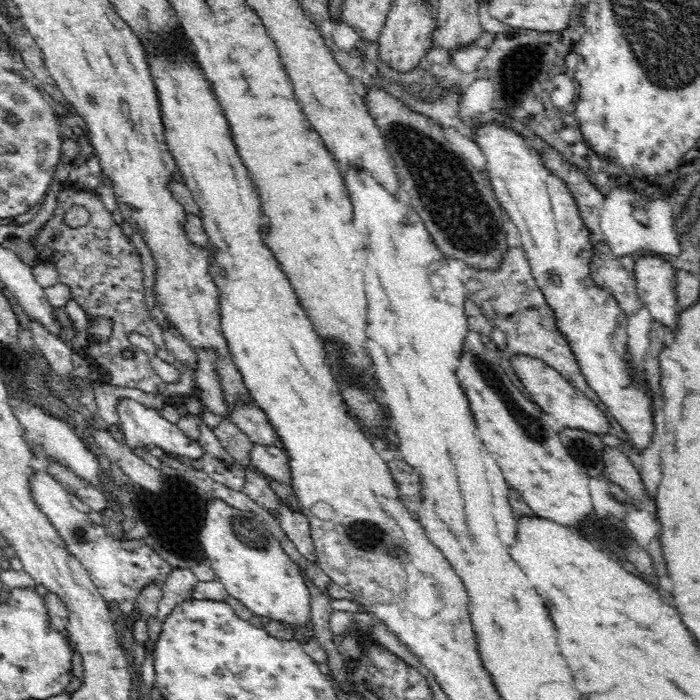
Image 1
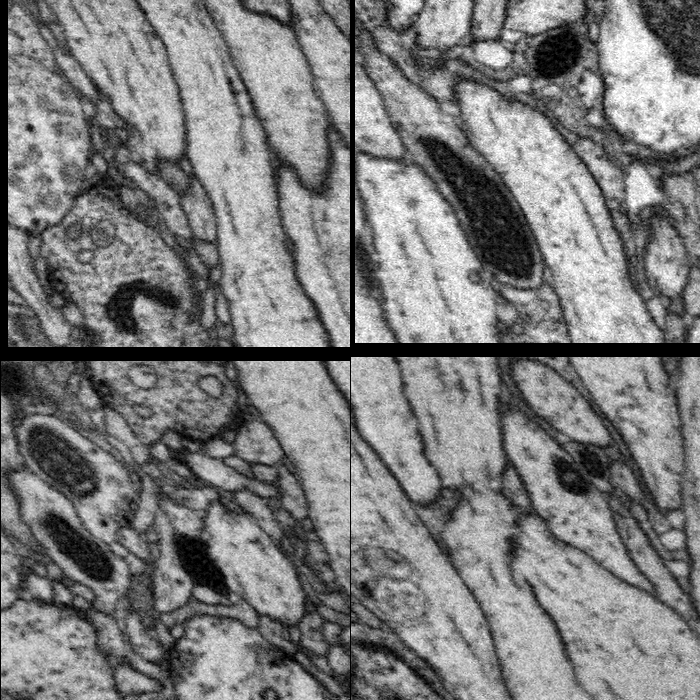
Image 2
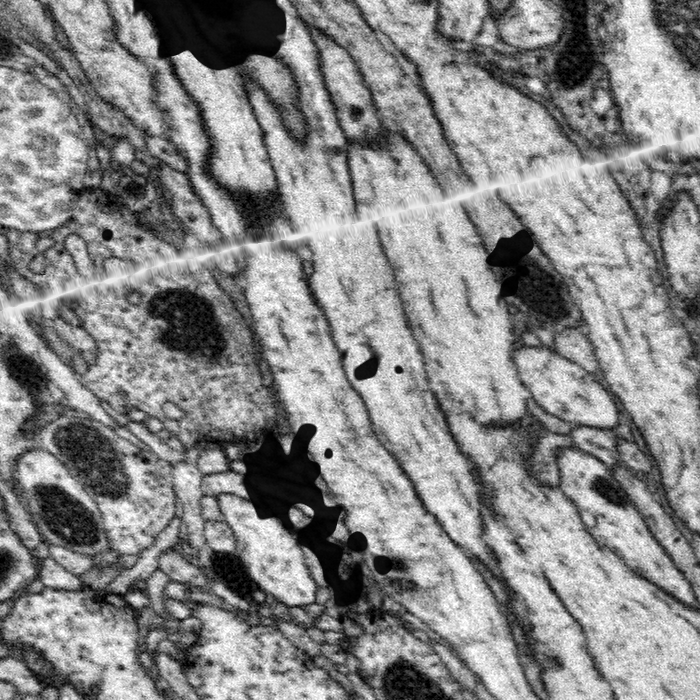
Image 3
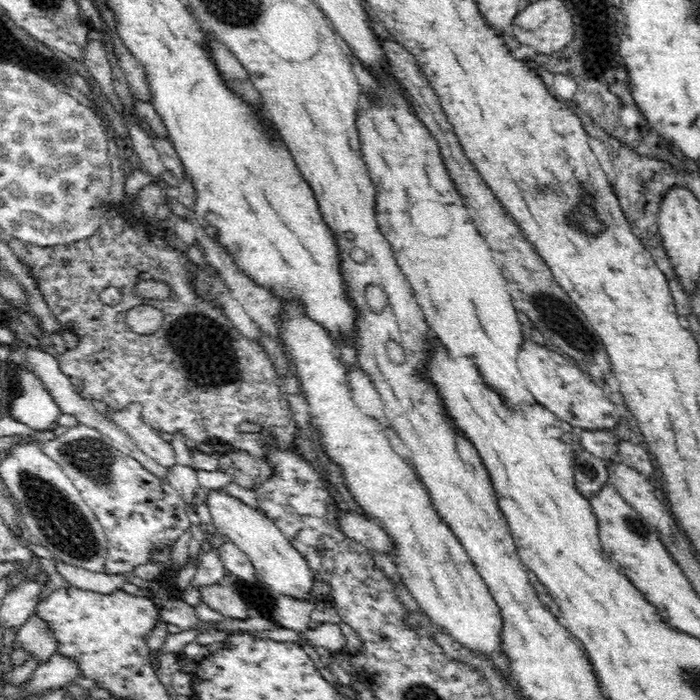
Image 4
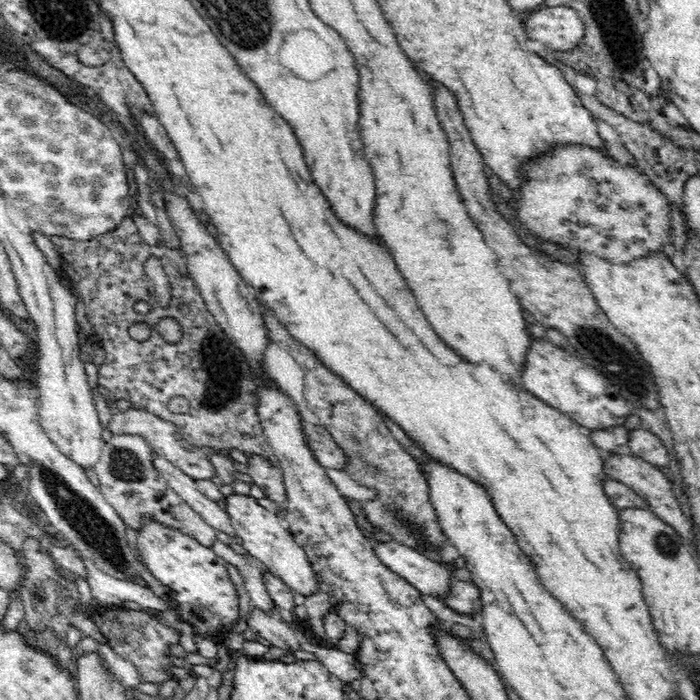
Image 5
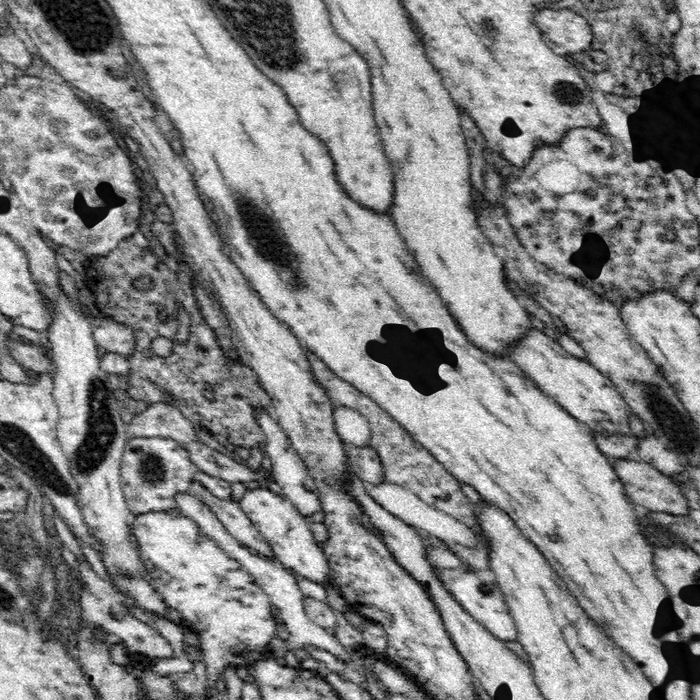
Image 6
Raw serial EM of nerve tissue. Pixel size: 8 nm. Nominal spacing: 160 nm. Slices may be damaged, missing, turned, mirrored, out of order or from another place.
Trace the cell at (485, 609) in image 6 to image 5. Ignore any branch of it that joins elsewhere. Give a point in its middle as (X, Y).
(430, 579)

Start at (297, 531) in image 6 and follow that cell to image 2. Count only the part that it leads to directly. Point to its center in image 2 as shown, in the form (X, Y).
(241, 556)

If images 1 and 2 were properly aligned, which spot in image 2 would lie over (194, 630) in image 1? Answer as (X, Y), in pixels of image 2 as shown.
(196, 639)

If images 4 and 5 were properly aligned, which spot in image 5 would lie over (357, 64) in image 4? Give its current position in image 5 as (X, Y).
(351, 64)

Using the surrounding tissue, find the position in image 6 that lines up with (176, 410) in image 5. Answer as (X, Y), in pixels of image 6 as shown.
(181, 407)

